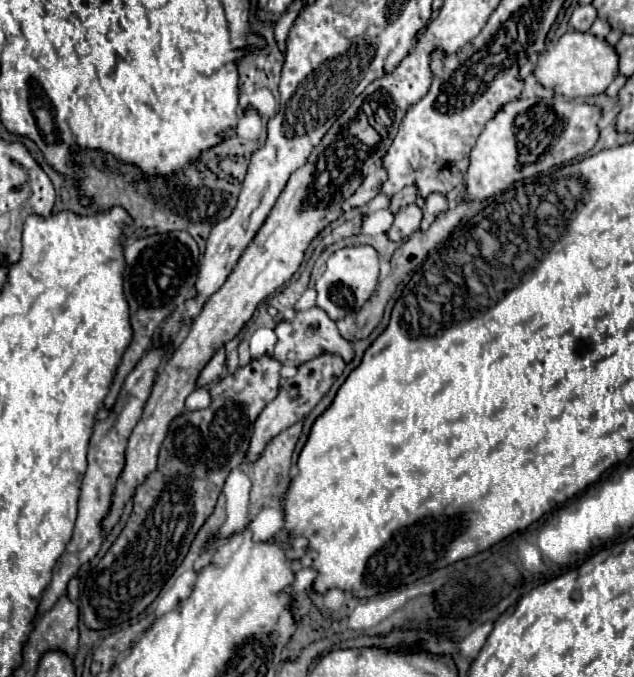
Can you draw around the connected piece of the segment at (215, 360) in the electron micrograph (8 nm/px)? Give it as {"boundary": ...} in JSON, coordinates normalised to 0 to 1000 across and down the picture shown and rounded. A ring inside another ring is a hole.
{"boundary":[[[345,514],[339,520],[339,526],[326,535],[326,541],[317,547],[317,552],[311,558],[311,573],[326,570],[330,564],[345,561],[349,558],[349,549],[352,549],[352,535],[355,535],[355,514]]]}

